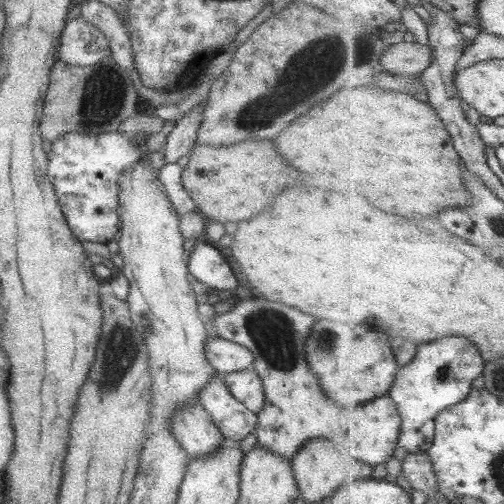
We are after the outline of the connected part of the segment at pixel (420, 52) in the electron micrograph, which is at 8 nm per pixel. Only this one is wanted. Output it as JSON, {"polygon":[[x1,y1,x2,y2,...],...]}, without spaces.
{"polygon":[[405,42,389,46,382,57,382,66,387,73,399,76,418,76,432,64,432,53,428,45]]}

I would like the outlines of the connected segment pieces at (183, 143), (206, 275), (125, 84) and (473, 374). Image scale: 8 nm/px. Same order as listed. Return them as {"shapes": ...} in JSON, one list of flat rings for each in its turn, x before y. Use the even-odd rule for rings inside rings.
{"shapes":[[[205,102,191,108,182,117,175,121,171,131,166,134,163,146,163,162,175,162,181,156,188,155,190,148,196,142,197,129,201,124,202,111]],[[197,241,188,257,189,277,215,288,215,290,233,290,237,288,237,280,223,254,211,243]],[[105,56,95,65,70,66,56,59,50,69,49,84,43,100,42,115,39,122,42,140,48,145,65,132,85,132,101,134,113,132,119,124,136,114,141,99,128,73,120,68,111,56]],[[449,336,419,344,417,356,411,364,400,367,388,394,400,409,400,447,411,454,427,452,436,436,437,415,469,398,473,382,484,374,485,364,481,350,465,336]]]}

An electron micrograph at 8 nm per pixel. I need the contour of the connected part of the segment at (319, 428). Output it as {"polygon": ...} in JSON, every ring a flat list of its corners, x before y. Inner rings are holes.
{"polygon":[[243,300,233,310,209,317,207,321,210,323,206,330,215,330,219,338,240,344,253,355,251,368,261,379,265,401,256,413,254,433,259,445,290,460,307,440,334,437,339,429,341,408,319,390,315,376,303,360,303,340,315,322,313,316,281,302]]}

